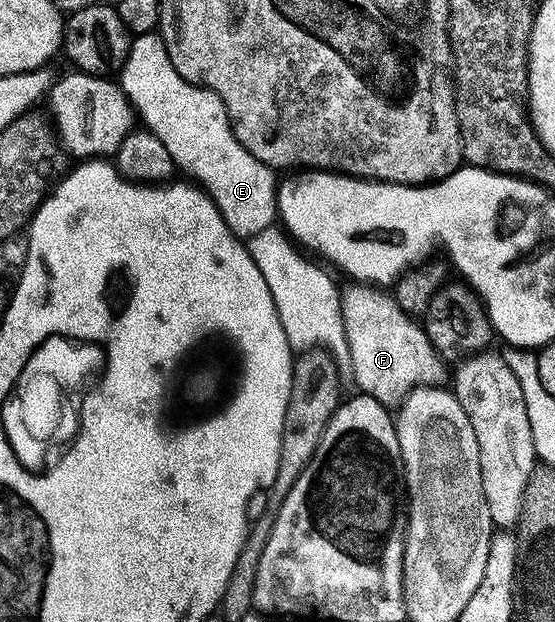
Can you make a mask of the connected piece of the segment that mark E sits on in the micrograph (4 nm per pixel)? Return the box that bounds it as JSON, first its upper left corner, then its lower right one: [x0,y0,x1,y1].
[118,32,277,239]

